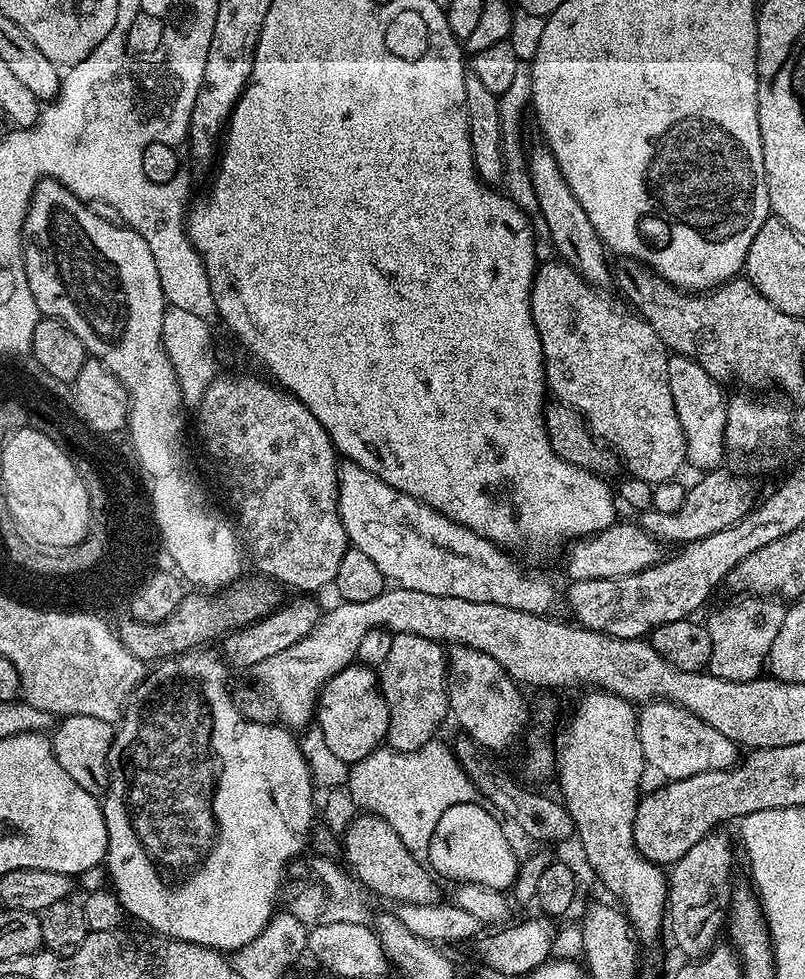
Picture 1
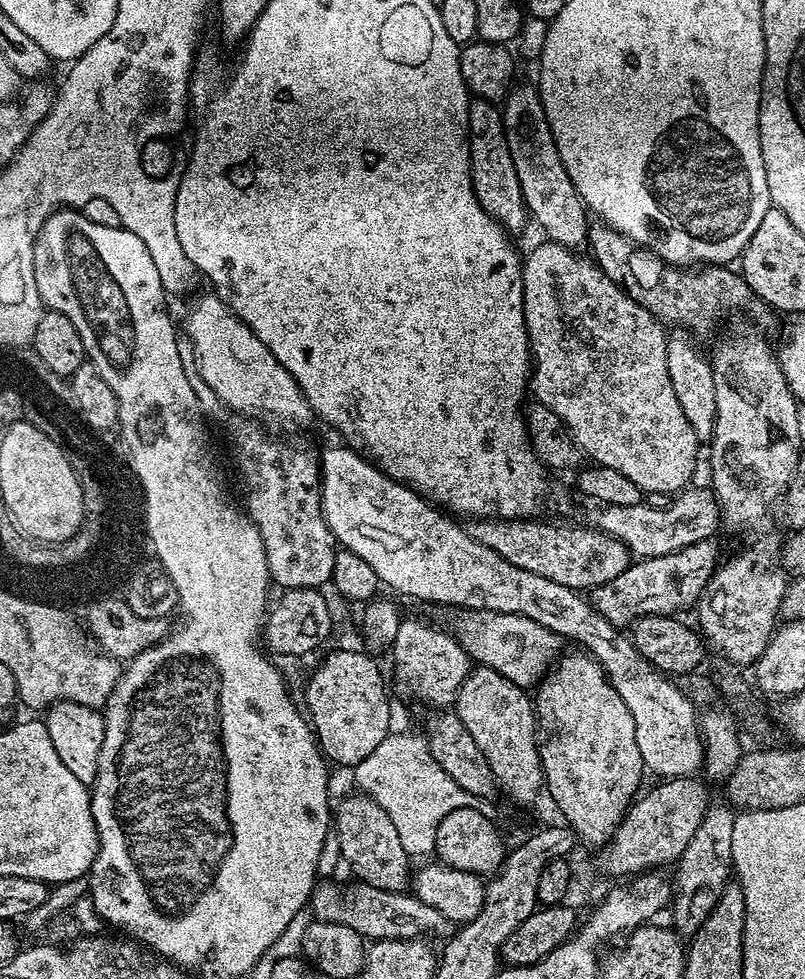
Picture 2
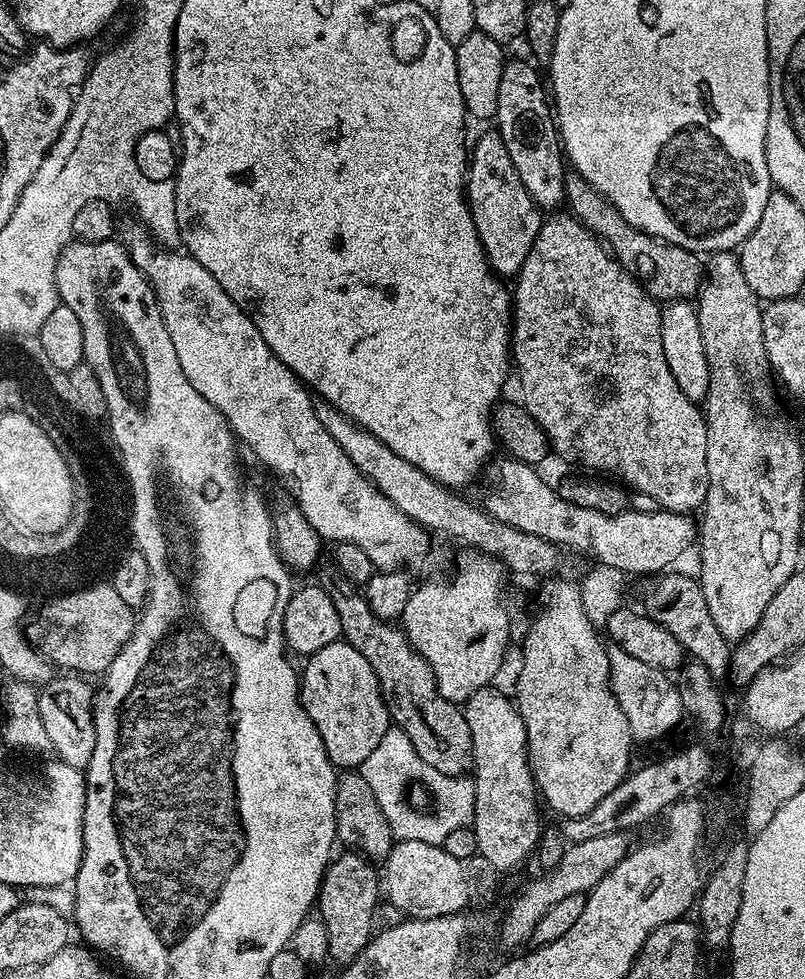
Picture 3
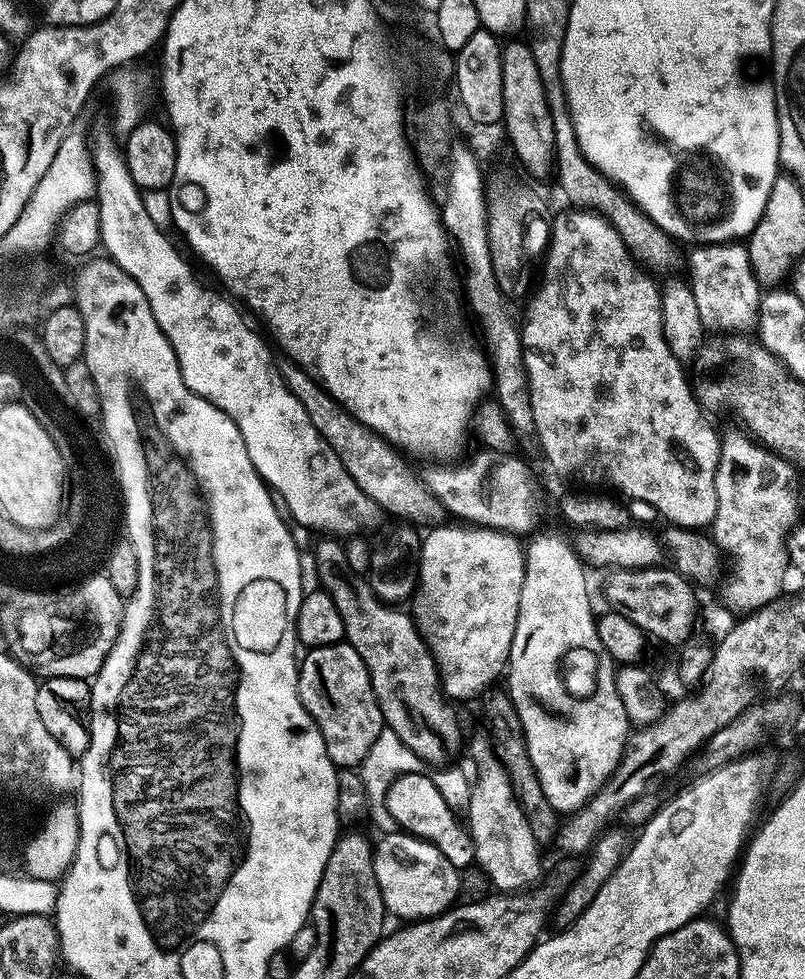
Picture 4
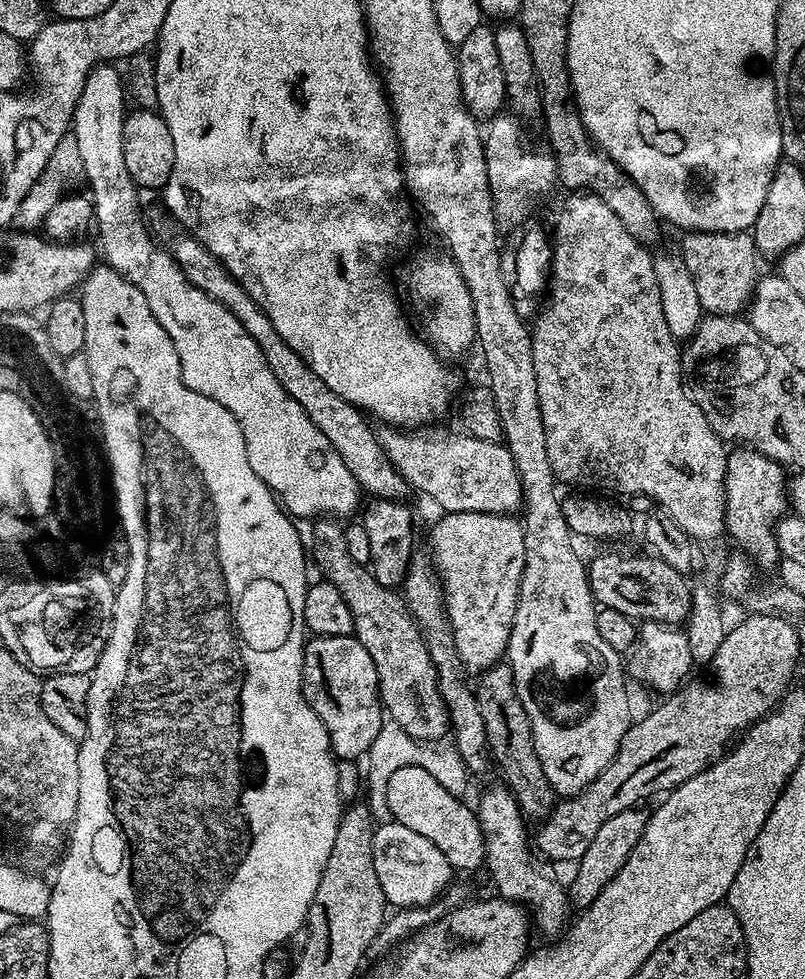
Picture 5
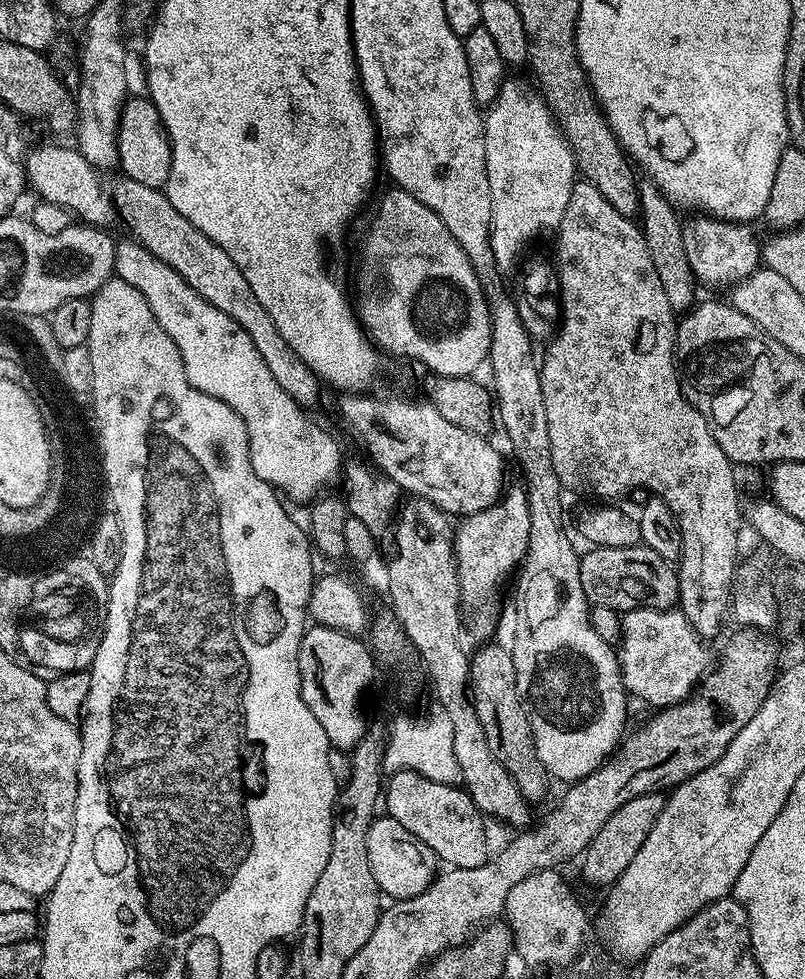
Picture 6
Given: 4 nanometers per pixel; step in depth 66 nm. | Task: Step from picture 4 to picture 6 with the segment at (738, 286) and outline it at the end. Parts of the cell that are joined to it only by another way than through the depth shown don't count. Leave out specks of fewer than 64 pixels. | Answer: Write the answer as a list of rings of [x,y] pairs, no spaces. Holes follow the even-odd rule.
[[[692,214],[683,221],[682,239],[687,261],[695,279],[701,285],[720,288],[723,284],[735,285],[755,272],[762,264],[762,244],[751,232],[749,225],[735,220],[719,220],[717,216]]]

